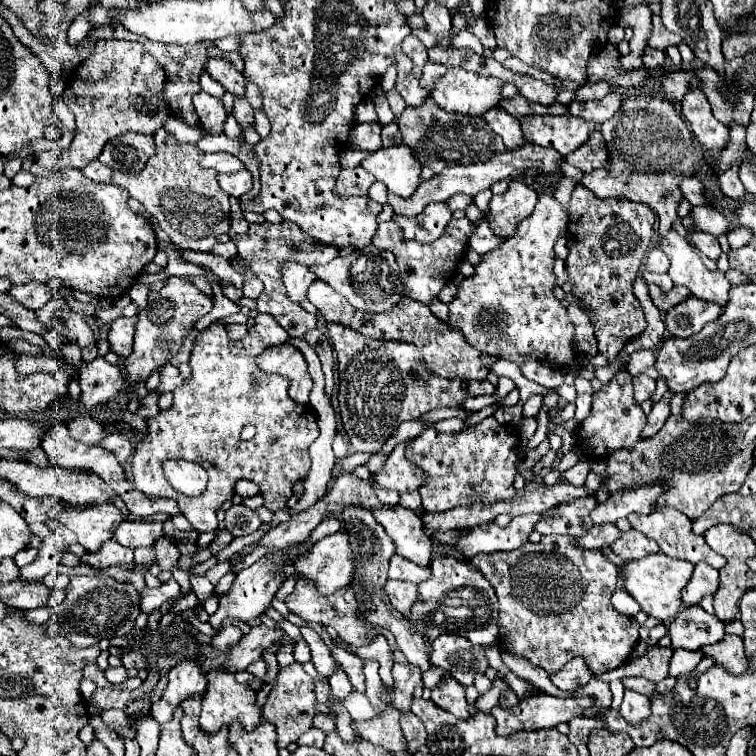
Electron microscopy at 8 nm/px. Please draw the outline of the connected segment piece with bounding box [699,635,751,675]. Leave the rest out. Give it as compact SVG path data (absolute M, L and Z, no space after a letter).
M725 635L723 641L715 645L705 645L699 651L705 657L711 657L715 665L721 665L723 669L727 669L727 673L733 673L733 675L745 673L751 665L751 657L745 653L743 639L737 635Z

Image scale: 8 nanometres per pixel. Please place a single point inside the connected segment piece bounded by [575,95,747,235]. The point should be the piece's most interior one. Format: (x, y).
(650, 150)

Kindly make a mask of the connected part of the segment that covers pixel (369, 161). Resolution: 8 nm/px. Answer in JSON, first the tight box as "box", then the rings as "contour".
{"box":[361,145,421,197],"contour":[[[397,145],[389,149],[377,149],[367,159],[363,159],[361,167],[375,175],[389,191],[399,197],[411,197],[419,185],[421,163],[417,161],[413,149],[407,145]]]}

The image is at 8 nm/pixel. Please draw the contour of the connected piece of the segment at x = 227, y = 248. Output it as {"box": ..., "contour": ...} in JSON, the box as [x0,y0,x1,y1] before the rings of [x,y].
{"box":[210,231,238,260],"contour":[[[229,231],[229,241],[226,243],[218,243],[216,244],[210,251],[210,254],[223,257],[227,260],[235,257],[238,254],[237,247],[233,241],[233,239],[237,236],[235,231]]]}

